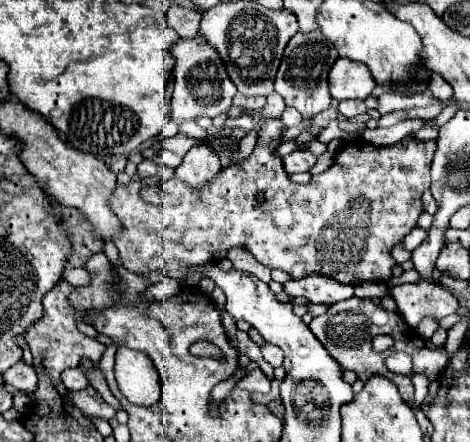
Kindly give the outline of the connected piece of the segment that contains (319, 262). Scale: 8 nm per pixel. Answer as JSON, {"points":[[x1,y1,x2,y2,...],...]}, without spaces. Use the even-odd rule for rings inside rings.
{"points":[[282,120,264,124,258,132,258,144,252,156,240,164,232,164,230,168,220,170,216,178,202,188,190,188,176,178,160,182,160,206,154,206,140,196,140,190,148,186,148,178,134,180,128,186,116,186,112,196,112,210,124,224,124,236,116,240,124,268,142,276,154,270,174,272,178,268,212,262,212,258,222,260,230,248,246,248,254,254,256,260,262,260,270,268,288,272,294,280,306,278,310,274,324,274,336,282,352,286,366,280,388,282,396,264,390,254,392,248,418,226,418,218,424,212,420,198,422,192,430,187,430,162,436,150,436,142,418,142,412,136,404,138,402,144,384,148,372,146,364,140,348,142,342,150,338,150,334,164,324,174,314,176,308,186,304,186,292,182,286,176,282,160,274,154,282,132],[258,192,264,192,264,200,260,204,256,204]]}

